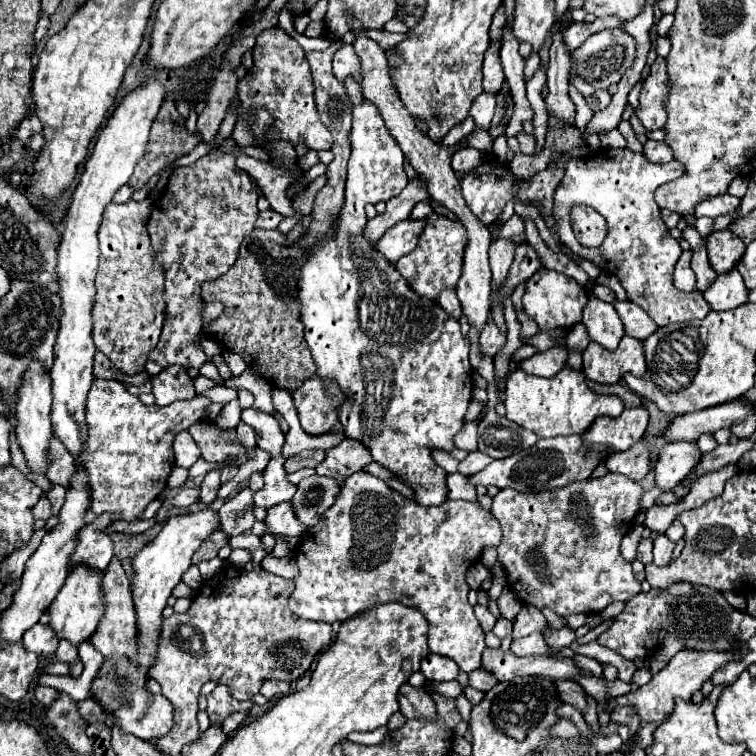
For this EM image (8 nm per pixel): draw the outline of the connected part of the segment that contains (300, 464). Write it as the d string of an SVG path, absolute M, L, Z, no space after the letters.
M304 450L298 456L288 458L288 466L292 466L290 472L296 472L300 468L316 468L324 460L324 450Z

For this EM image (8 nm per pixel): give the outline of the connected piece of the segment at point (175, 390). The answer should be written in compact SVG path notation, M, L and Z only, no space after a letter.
M164 368L164 372L152 378L152 394L156 396L158 406L168 406L176 400L190 400L196 396L194 382L188 376L186 368Z

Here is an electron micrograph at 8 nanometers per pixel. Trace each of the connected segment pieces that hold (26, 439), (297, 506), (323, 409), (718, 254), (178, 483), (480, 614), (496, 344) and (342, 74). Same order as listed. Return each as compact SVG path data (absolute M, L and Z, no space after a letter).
M34 360L28 366L28 372L24 374L24 380L18 388L18 406L16 406L16 436L18 442L22 446L22 452L28 460L28 466L32 470L38 472L46 472L48 468L48 442L50 442L50 434L52 434L52 424L50 424L50 406L52 406L52 380L50 374L44 370L42 364L38 364L38 360Z
M310 476L304 478L292 498L292 508L296 518L304 526L304 530L314 528L320 516L334 504L340 492L340 484L336 480L328 480L326 476Z
M314 374L292 392L292 398L306 434L320 436L338 424L338 406L344 402L344 392L334 380L320 380Z
M718 230L718 232L710 234L706 240L706 246L708 246L710 266L718 274L732 270L746 248L742 244L742 240L736 234L732 234L730 230Z
M174 466L167 480L167 486L170 489L180 488L188 478L188 470L182 467Z
M476 606L474 612L476 612L476 618L478 618L482 630L484 632L490 632L494 628L494 624L496 624L496 616L486 606Z
M490 312L488 324L486 324L486 328L482 330L482 334L480 334L482 354L492 354L492 356L496 356L496 352L498 352L504 344L506 344L506 332L500 332L500 328L496 328L494 318L492 318L492 312Z
M344 44L340 50L336 50L332 68L334 68L334 76L340 82L348 76L352 76L354 80L360 82L360 60L358 60L358 56L350 44Z

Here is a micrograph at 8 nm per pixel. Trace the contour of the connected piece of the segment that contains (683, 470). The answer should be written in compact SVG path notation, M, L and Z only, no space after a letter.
M672 442L666 444L658 452L658 460L654 462L656 472L656 486L662 492L674 490L678 482L684 480L684 476L698 464L700 450L696 442Z

